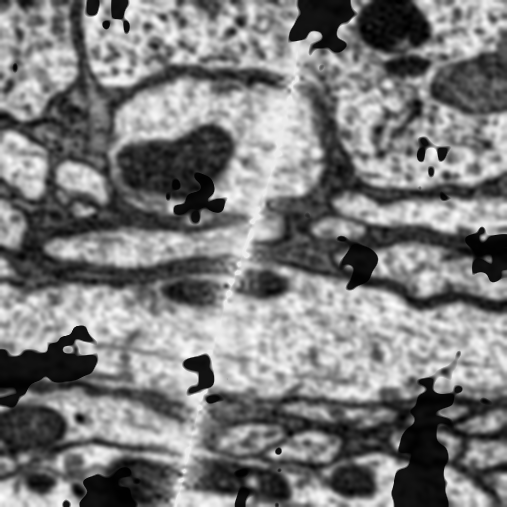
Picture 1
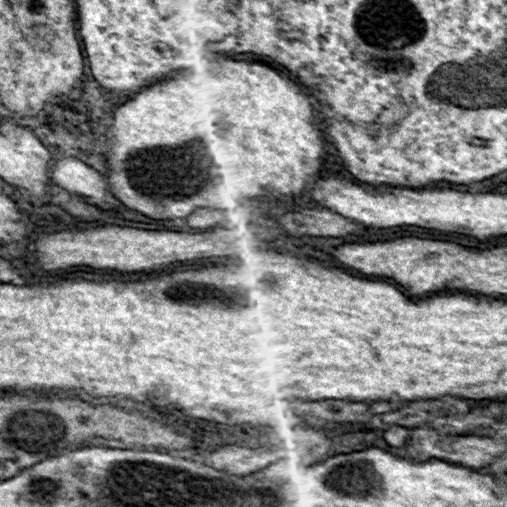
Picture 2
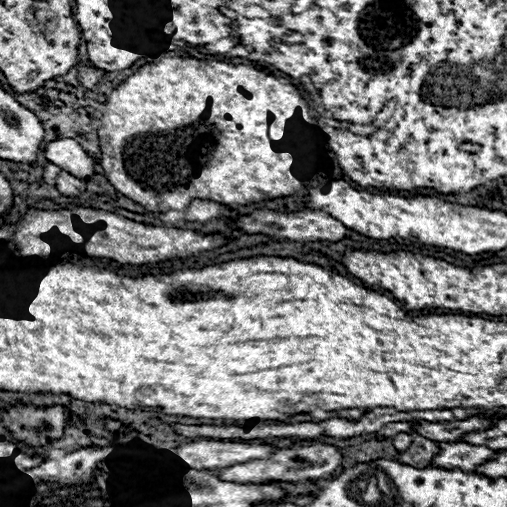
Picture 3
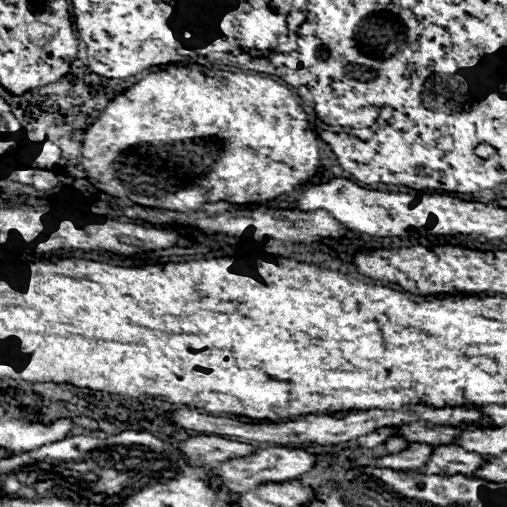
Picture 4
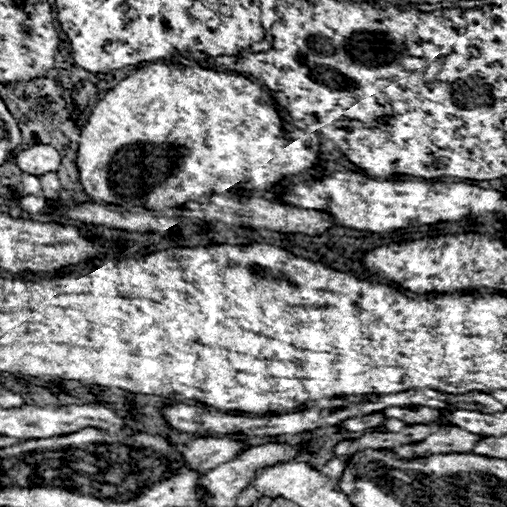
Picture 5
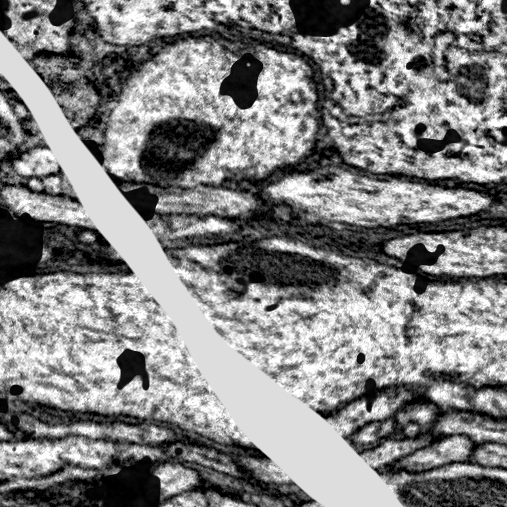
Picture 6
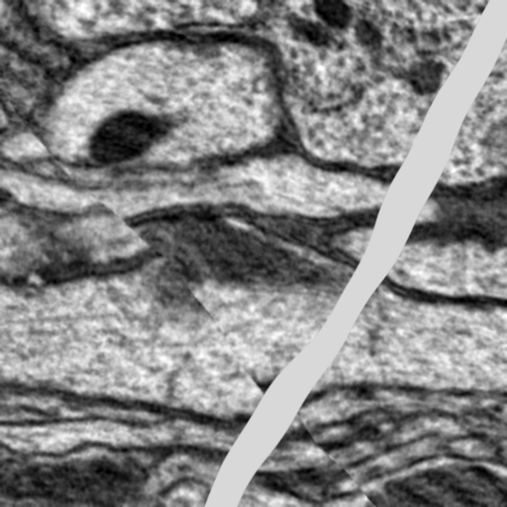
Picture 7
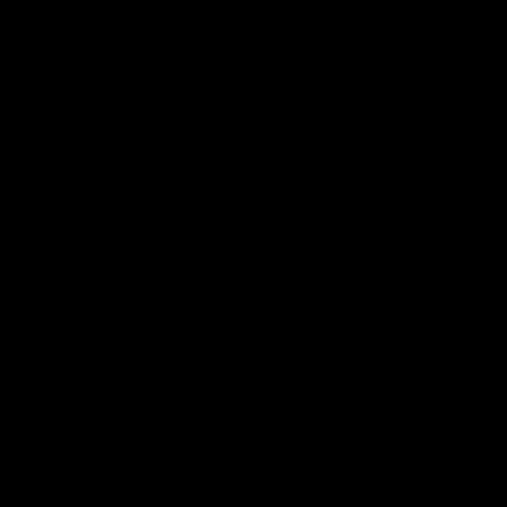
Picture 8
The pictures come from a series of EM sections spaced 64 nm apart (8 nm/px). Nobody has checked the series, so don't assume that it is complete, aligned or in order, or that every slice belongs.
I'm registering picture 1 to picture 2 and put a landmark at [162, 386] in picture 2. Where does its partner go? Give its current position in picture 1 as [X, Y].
[159, 383]

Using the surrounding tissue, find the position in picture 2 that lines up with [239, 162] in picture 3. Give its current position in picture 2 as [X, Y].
[237, 155]

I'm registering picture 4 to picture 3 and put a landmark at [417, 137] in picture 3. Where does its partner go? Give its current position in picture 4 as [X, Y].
[424, 143]

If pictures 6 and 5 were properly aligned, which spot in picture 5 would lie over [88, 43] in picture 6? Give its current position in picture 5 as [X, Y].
[64, 61]

